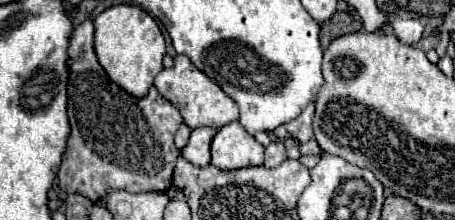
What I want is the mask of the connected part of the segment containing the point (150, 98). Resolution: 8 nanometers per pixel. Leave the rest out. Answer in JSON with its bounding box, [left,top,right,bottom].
[59,20,183,202]

